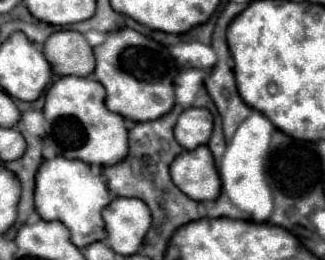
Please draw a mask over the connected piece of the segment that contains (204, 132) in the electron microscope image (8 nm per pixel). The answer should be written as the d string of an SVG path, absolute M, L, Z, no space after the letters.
M185 109L175 125L175 139L177 143L187 149L193 151L199 145L207 145L209 137L213 131L213 115L207 109Z

